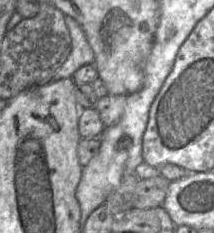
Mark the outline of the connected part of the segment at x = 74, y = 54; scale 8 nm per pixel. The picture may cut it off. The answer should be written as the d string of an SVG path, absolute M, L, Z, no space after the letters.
M65 16L72 39L72 50L62 67L57 71L50 82L64 78L72 78L74 73L84 65L94 64L94 52L86 38L85 32L78 22L72 17Z

